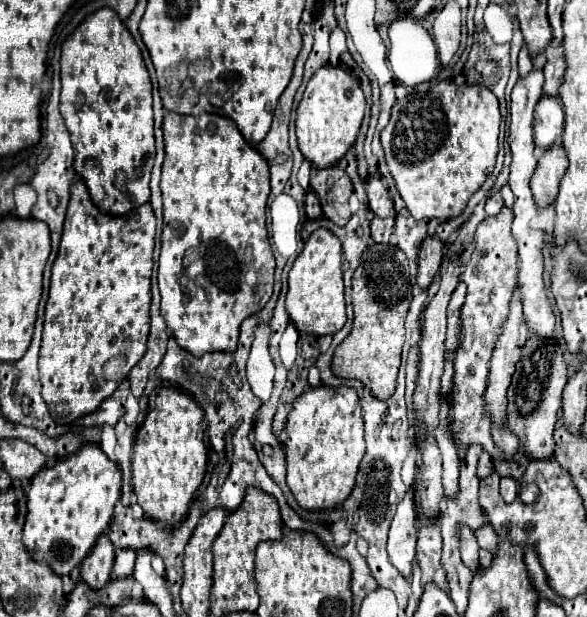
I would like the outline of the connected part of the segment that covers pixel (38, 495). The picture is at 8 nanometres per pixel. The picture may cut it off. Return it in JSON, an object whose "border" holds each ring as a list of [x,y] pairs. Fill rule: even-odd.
{"border":[[[86,444],[78,454],[72,454],[60,460],[54,468],[42,468],[30,482],[28,490],[28,512],[24,524],[24,546],[34,556],[36,562],[46,562],[50,570],[58,576],[70,576],[74,568],[82,564],[86,554],[92,550],[96,540],[106,532],[114,506],[120,498],[120,470],[118,466],[108,460],[108,456],[100,450],[100,446]]]}

